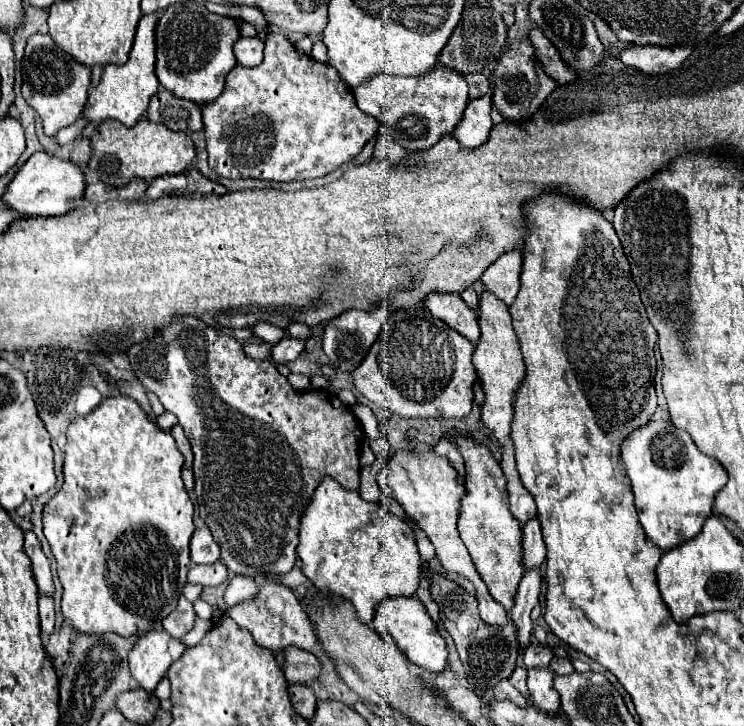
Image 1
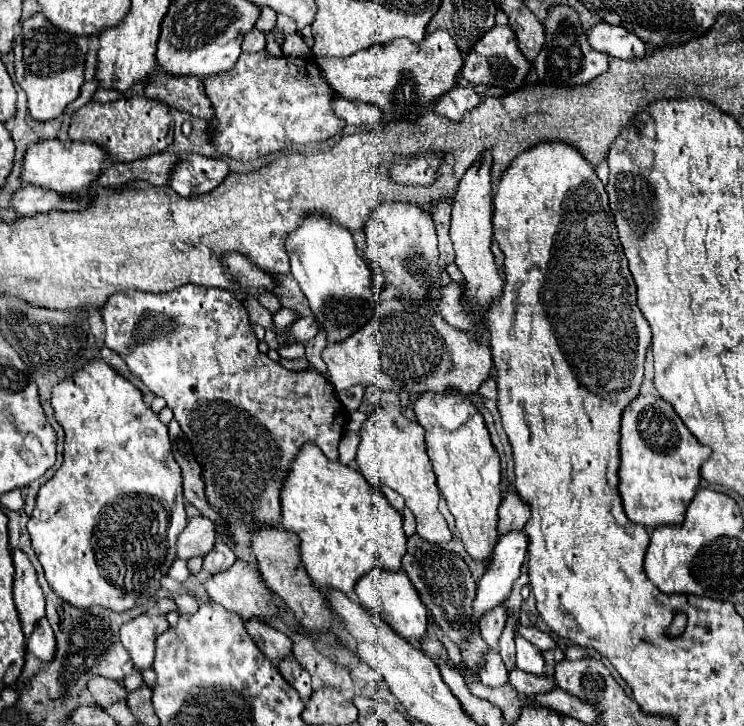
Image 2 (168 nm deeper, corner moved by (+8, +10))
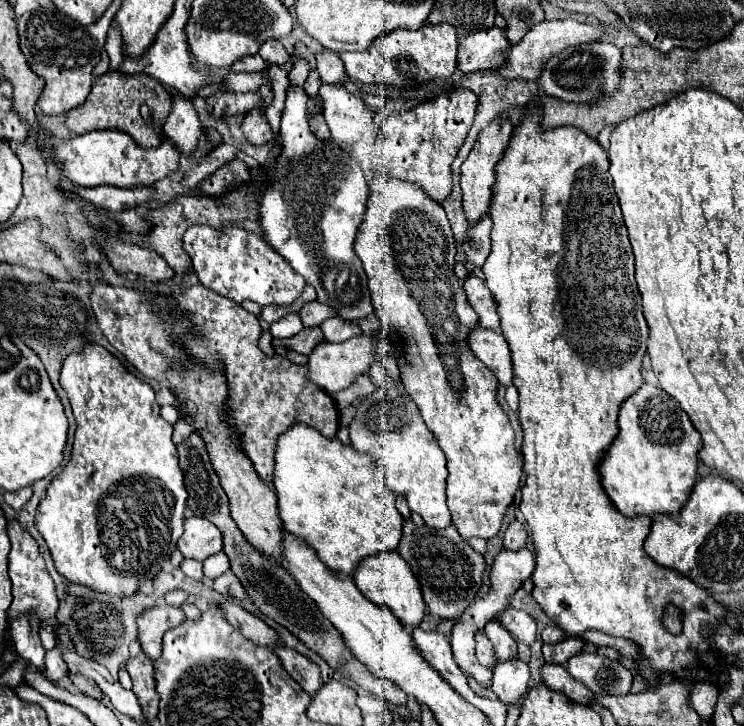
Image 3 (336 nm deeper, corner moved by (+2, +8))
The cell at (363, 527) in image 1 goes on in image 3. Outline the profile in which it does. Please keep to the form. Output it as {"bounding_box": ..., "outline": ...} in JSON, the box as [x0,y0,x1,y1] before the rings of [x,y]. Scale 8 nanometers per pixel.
{"bounding_box":[273,424,403,574],"outline":[[[293,424],[277,438],[273,486],[283,526],[303,538],[321,558],[321,562],[337,572],[353,574],[357,564],[381,550],[397,550],[401,540],[403,516],[395,508],[395,492],[385,484],[383,468],[365,452],[343,444],[339,438],[327,438],[307,424]]]}

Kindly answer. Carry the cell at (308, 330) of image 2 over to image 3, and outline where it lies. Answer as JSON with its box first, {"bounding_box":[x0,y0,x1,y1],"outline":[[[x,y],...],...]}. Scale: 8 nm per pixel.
{"bounding_box":[319,318,361,342],"outline":[[[329,318],[319,328],[323,330],[323,336],[329,342],[341,342],[341,340],[347,340],[347,338],[353,338],[353,336],[361,334],[359,322],[341,320],[341,318]]]}

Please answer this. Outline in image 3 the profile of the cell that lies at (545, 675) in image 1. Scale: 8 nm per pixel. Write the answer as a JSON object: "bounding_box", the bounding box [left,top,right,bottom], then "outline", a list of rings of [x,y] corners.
{"bounding_box":[497,608,537,646],"outline":[[[507,608],[503,610],[497,620],[523,644],[531,646],[535,642],[537,636],[537,622],[531,614],[527,614],[525,610],[515,610],[515,608]]]}

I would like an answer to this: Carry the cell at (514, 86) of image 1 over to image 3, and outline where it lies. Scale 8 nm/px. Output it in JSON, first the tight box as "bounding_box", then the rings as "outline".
{"bounding_box":[457,26,509,74],"outline":[[[497,26],[471,32],[459,42],[457,64],[463,74],[497,68],[497,64],[505,58],[505,48],[509,48],[509,42]]]}

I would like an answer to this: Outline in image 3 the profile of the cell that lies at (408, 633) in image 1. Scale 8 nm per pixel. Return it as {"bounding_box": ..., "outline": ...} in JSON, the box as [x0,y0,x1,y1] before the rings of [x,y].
{"bounding_box":[353,550,425,628],"outline":[[[385,550],[385,552],[377,552],[373,556],[363,558],[359,566],[355,568],[353,578],[365,598],[373,600],[379,606],[389,608],[399,618],[401,624],[405,624],[407,628],[415,628],[421,624],[425,616],[425,602],[423,602],[419,584],[411,568],[405,564],[405,560],[401,560],[401,556],[395,550]]]}

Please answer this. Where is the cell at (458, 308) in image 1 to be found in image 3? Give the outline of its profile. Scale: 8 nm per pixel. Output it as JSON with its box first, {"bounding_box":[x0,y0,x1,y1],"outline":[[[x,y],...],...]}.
{"bounding_box":[465,274,499,328],"outline":[[[471,274],[465,280],[465,294],[473,310],[479,314],[479,326],[481,328],[499,328],[499,314],[497,314],[497,302],[485,282]]]}

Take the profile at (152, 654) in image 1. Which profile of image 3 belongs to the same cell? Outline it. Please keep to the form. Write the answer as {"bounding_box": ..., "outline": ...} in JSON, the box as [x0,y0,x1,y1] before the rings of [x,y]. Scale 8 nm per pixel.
{"bounding_box":[139,606,187,660],"outline":[[[155,606],[145,610],[139,618],[139,642],[151,660],[161,656],[161,638],[169,628],[183,624],[187,618],[177,606]]]}

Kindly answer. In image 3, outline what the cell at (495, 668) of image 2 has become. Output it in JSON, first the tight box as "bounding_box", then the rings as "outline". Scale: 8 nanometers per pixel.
{"bounding_box":[475,632,497,668],"outline":[[[483,632],[475,634],[475,654],[477,654],[477,660],[487,668],[493,668],[497,664],[493,660],[493,648],[489,644],[489,638]]]}

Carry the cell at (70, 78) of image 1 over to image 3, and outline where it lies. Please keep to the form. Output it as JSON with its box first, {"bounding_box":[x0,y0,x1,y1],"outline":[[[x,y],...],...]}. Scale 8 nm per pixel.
{"bounding_box":[17,2,113,114],"outline":[[[53,2],[39,6],[35,12],[27,12],[17,20],[17,32],[21,40],[21,50],[27,58],[29,68],[43,76],[45,88],[37,108],[45,114],[65,114],[67,110],[83,104],[93,86],[93,68],[99,62],[101,50],[105,46],[105,36],[113,12],[107,10],[93,24],[77,24],[69,16],[61,14]]]}

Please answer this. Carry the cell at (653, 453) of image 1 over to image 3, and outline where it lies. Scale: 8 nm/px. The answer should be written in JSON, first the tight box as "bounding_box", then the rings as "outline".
{"bounding_box":[597,384,701,518],"outline":[[[643,384],[621,404],[617,424],[617,438],[597,466],[601,486],[613,506],[629,518],[677,512],[689,500],[697,480],[697,452],[701,450],[701,436],[687,412],[659,386]]]}

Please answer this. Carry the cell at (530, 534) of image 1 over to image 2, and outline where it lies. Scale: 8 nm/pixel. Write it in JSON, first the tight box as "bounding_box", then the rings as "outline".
{"bounding_box":[473,532,529,624],"outline":[[[507,532],[499,536],[499,542],[493,550],[493,560],[479,580],[477,598],[473,602],[473,624],[479,616],[499,604],[503,604],[513,588],[513,582],[519,578],[521,564],[527,556],[529,538],[525,532]]]}

